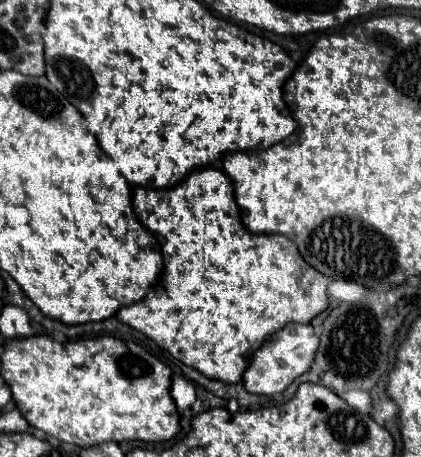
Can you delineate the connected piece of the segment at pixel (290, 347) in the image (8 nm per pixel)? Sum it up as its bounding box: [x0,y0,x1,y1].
[242,322,318,396]

